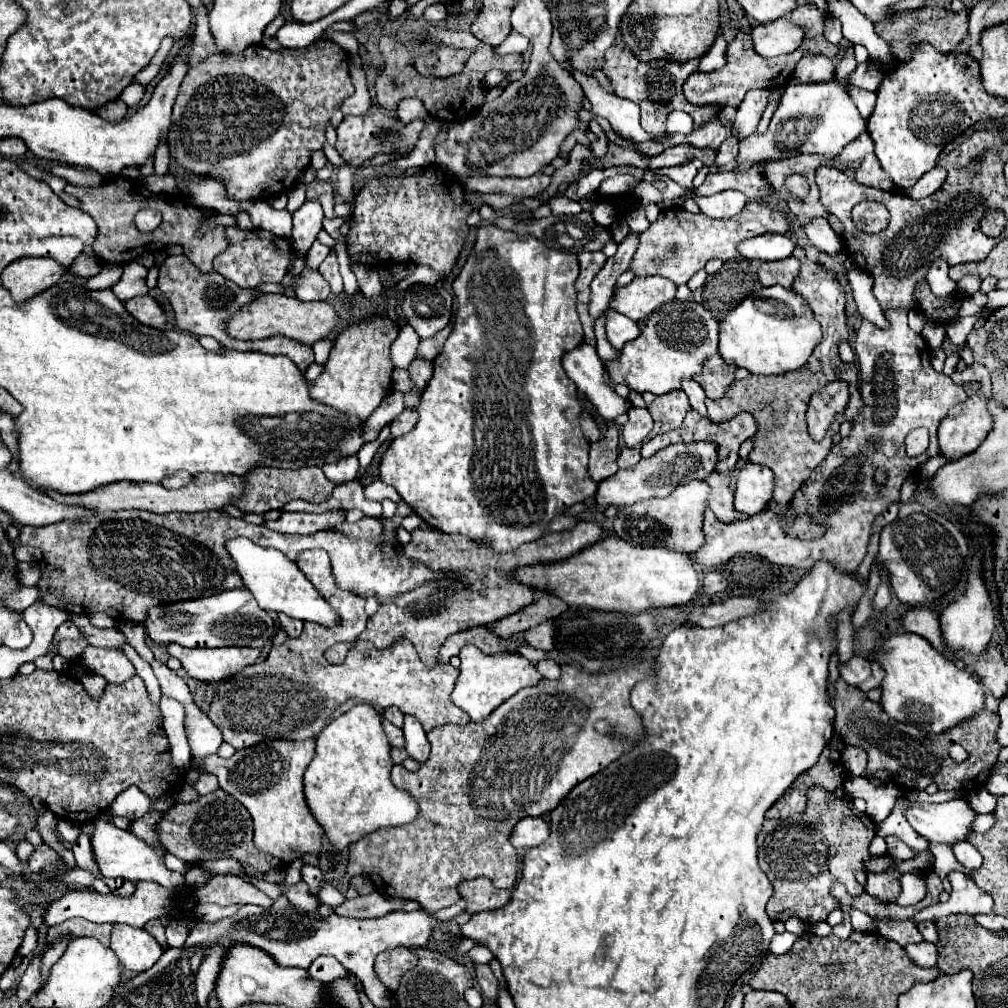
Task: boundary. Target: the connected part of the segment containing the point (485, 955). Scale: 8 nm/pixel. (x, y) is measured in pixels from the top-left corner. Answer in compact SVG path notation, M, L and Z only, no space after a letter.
M475 945L473 949L469 949L467 953L475 963L489 963L493 959L493 953L487 949L487 947L481 947L481 945Z

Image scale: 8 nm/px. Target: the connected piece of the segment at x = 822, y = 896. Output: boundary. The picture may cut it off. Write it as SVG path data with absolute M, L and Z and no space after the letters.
M807 787L807 807L799 815L791 815L787 819L765 819L757 845L757 861L759 867L769 877L775 893L767 903L767 915L771 921L787 921L789 917L797 917L807 925L825 921L827 915L839 907L839 903L829 895L829 889L835 879L839 879L851 895L863 893L863 887L857 883L853 871L863 869L863 861L869 857L869 843L877 833L877 823L871 823L867 813L859 813L853 807L851 797L835 797L831 799L831 791L823 791L823 787Z

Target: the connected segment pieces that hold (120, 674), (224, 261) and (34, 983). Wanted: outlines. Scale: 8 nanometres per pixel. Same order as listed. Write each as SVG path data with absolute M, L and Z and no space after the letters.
M87 645L83 655L79 655L79 659L75 663L83 665L87 671L93 671L93 673L109 679L109 683L115 683L115 685L125 683L127 679L131 679L135 675L133 663L119 649Z
M239 227L225 229L229 247L213 259L213 269L225 279L237 283L239 287L257 287L261 283L281 283L291 261L291 243L283 237L275 237L263 229L243 231Z
M35 955L29 963L29 967L25 969L19 989L17 989L17 999L19 1003L27 1003L27 999L37 993L41 989L41 955Z

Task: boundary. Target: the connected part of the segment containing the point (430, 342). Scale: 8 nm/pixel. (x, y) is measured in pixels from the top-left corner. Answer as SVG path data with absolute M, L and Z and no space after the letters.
M447 325L443 331L439 331L439 335L433 335L431 339L423 339L423 341L419 343L417 357L433 361L433 359L437 357L437 353L443 349L443 343L445 343L445 339L449 337L449 333L451 333L451 327Z

